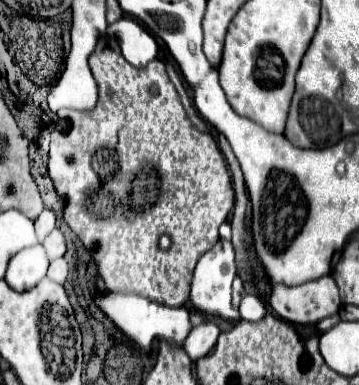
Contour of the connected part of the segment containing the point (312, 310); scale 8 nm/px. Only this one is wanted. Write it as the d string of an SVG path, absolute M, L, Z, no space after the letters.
M331 275L297 285L297 287L273 287L269 299L273 311L289 323L317 323L329 315L335 315L341 307L337 283Z

